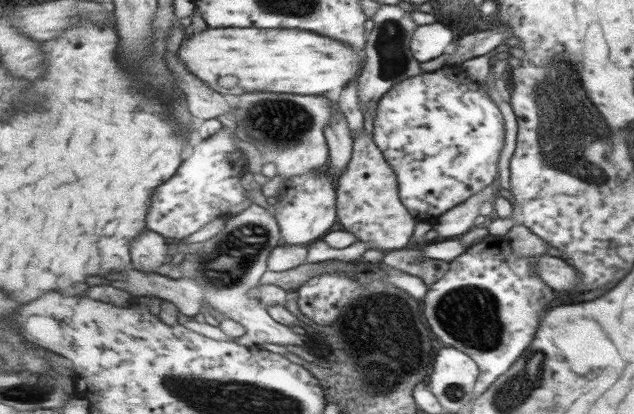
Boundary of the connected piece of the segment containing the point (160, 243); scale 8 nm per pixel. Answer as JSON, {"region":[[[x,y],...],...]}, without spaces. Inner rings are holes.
{"region":[[[147,229],[135,237],[131,257],[133,268],[140,272],[156,272],[171,257],[166,237]]]}

